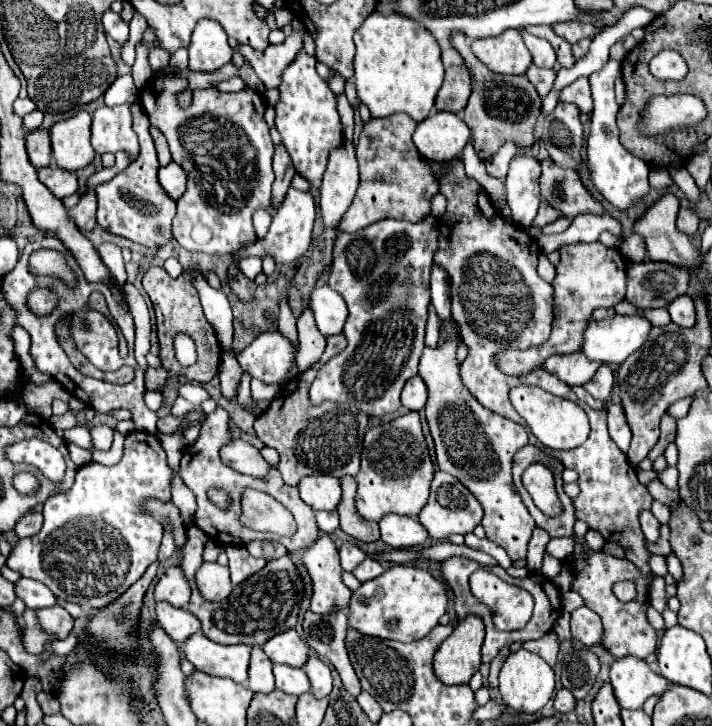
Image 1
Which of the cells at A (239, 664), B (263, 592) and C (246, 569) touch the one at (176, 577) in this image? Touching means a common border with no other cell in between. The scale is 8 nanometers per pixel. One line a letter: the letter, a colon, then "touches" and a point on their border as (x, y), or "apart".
A: apart
B: touches (188, 583)
C: apart

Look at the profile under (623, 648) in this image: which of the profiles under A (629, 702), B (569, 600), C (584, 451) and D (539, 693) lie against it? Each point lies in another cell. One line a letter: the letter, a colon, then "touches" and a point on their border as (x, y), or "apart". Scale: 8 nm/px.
A: touches (631, 655)
B: touches (579, 594)
C: touches (636, 567)
D: apart

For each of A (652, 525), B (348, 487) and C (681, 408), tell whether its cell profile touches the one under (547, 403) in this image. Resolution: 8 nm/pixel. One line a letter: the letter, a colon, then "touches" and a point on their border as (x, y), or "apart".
A: apart
B: apart
C: apart

